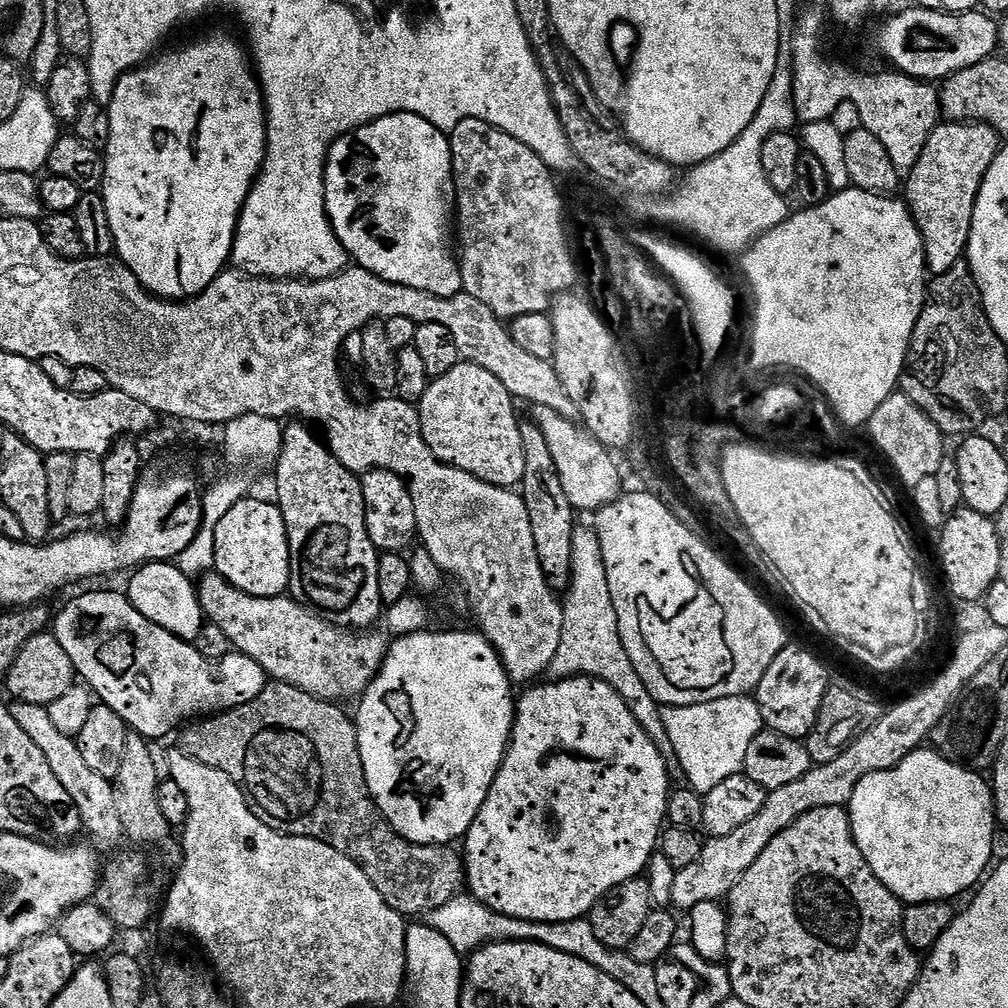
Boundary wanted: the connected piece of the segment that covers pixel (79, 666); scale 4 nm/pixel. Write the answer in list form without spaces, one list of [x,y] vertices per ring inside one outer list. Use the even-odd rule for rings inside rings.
[[[84,592],[81,596],[74,597],[57,616],[55,613],[54,635],[58,638],[58,642],[62,642],[62,650],[66,650],[66,655],[70,657],[70,662],[74,666],[77,677],[91,689],[95,699],[99,703],[110,706],[110,710],[114,710],[114,714],[118,714],[118,718],[122,718],[131,731],[138,733],[139,736],[145,737],[149,741],[159,741],[164,738],[162,736],[168,736],[172,731],[175,733],[185,722],[192,722],[197,718],[207,718],[218,712],[228,712],[238,706],[246,706],[246,702],[254,702],[254,698],[258,698],[258,694],[262,694],[262,690],[270,682],[270,678],[262,670],[262,666],[258,666],[258,662],[254,662],[254,658],[249,656],[231,654],[221,660],[207,660],[199,654],[195,643],[178,638],[174,634],[170,634],[170,630],[162,630],[162,626],[150,622],[129,602],[127,595],[121,593],[119,596],[116,592]]]

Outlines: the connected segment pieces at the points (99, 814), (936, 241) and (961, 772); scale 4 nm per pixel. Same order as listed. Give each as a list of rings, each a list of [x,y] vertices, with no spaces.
[[[16,702],[11,705],[11,709],[14,714],[14,722],[18,722],[18,726],[22,726],[22,730],[26,730],[26,735],[34,742],[34,746],[38,746],[38,750],[42,750],[46,762],[50,762],[50,770],[54,770],[54,774],[57,776],[58,782],[62,782],[66,794],[70,794],[80,815],[83,831],[89,832],[97,840],[95,843],[101,849],[103,849],[102,847],[118,847],[120,840],[125,839],[125,835],[122,830],[122,822],[118,819],[118,810],[114,807],[112,781],[102,778],[102,774],[96,773],[95,770],[90,770],[89,764],[82,759],[79,743],[73,737],[62,734],[54,727],[54,721],[51,720],[45,705]]]
[[[941,122],[930,134],[922,158],[914,162],[914,170],[906,173],[902,199],[912,211],[922,234],[925,263],[935,277],[946,273],[965,257],[980,183],[986,178],[1001,147],[1002,137],[988,124]]]
[[[924,751],[911,752],[898,766],[885,772],[866,774],[846,805],[854,842],[858,842],[862,858],[866,858],[870,870],[905,905],[935,900],[952,902],[963,892],[971,893],[985,879],[993,863],[992,843],[998,831],[989,781],[985,777],[983,780],[979,771],[964,768],[939,751]]]

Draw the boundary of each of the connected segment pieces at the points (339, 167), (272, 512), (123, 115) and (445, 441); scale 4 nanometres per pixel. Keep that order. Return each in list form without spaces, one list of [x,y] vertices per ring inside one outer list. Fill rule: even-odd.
[[[396,112],[340,137],[339,148],[340,152],[333,151],[330,156],[330,194],[325,195],[324,207],[349,257],[386,282],[410,286],[438,298],[461,295],[464,283],[454,255],[456,184],[452,181],[450,139],[445,132],[430,126],[426,118]]]
[[[245,498],[239,500],[226,518],[218,522],[218,530],[214,534],[215,571],[219,572],[225,580],[229,580],[239,592],[251,596],[283,596],[288,592],[288,579],[290,578],[290,546],[286,534],[286,522],[280,513],[280,505],[268,500],[252,500]]]
[[[208,32],[197,40],[181,46],[177,52],[157,55],[147,64],[133,68],[120,79],[114,90],[112,100],[106,105],[110,114],[110,142],[104,152],[104,187],[102,195],[109,218],[109,230],[116,243],[115,255],[120,263],[126,265],[138,278],[140,285],[162,300],[183,302],[202,294],[214,278],[225,271],[232,255],[232,243],[236,237],[236,223],[240,220],[240,211],[248,197],[248,191],[260,174],[260,165],[264,163],[264,145],[268,143],[268,126],[264,110],[264,93],[250,59],[250,52],[243,43],[224,32]]]
[[[461,362],[450,374],[437,376],[429,383],[418,405],[418,423],[434,458],[458,470],[466,470],[466,474],[474,474],[474,478],[482,482],[512,490],[519,485],[526,470],[521,421],[516,420],[515,406],[506,386],[502,386],[490,370]]]

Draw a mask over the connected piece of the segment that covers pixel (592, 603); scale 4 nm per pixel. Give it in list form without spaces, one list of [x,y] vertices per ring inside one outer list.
[[[577,526],[573,530],[570,542],[570,578],[562,596],[562,603],[562,642],[558,642],[554,662],[550,662],[547,675],[552,680],[589,676],[606,682],[606,686],[612,686],[622,698],[622,702],[630,706],[630,714],[638,718],[638,726],[646,730],[646,738],[650,738],[650,742],[658,746],[658,754],[662,754],[666,762],[669,781],[683,781],[682,762],[678,762],[674,746],[670,743],[670,734],[666,734],[661,705],[657,704],[650,690],[646,690],[646,682],[638,678],[638,670],[634,670],[634,662],[630,662],[626,646],[622,646],[618,614],[614,614],[614,598],[610,598],[610,578],[606,578],[606,562],[602,562],[602,542],[598,542],[595,527]]]

